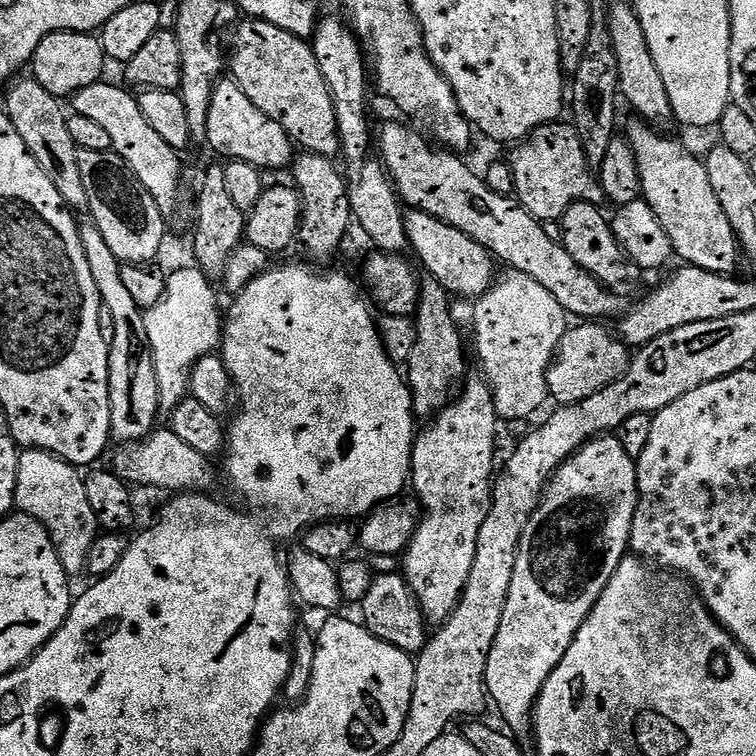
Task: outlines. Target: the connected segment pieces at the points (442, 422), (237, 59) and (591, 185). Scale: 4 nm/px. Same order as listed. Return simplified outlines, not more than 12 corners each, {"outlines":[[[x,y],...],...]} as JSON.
{"outlines":[[[470,380],[412,441],[422,509],[402,575],[456,609],[494,487],[492,387]],[[235,25],[230,76],[304,152],[340,131],[311,43]],[[571,123],[543,124],[511,152],[515,199],[559,221],[605,203]]]}

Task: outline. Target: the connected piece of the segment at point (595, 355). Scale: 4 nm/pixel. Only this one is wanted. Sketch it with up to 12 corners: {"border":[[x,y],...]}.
{"border":[[596,322],[569,327],[548,368],[557,405],[628,371],[630,348]]}

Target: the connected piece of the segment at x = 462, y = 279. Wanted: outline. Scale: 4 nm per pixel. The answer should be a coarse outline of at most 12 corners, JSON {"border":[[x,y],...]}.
{"border":[[404,212],[411,251],[453,297],[479,298],[492,253],[430,214]]}

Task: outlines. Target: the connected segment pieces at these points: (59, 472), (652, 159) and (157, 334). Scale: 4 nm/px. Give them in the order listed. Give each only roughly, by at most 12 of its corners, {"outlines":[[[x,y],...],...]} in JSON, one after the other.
{"outlines":[[[20,452],[15,507],[69,574],[98,535],[84,476],[53,452]],[[647,122],[640,195],[685,265],[735,273],[734,228],[701,157]],[[176,268],[144,312],[160,411],[222,344],[209,273]]]}

